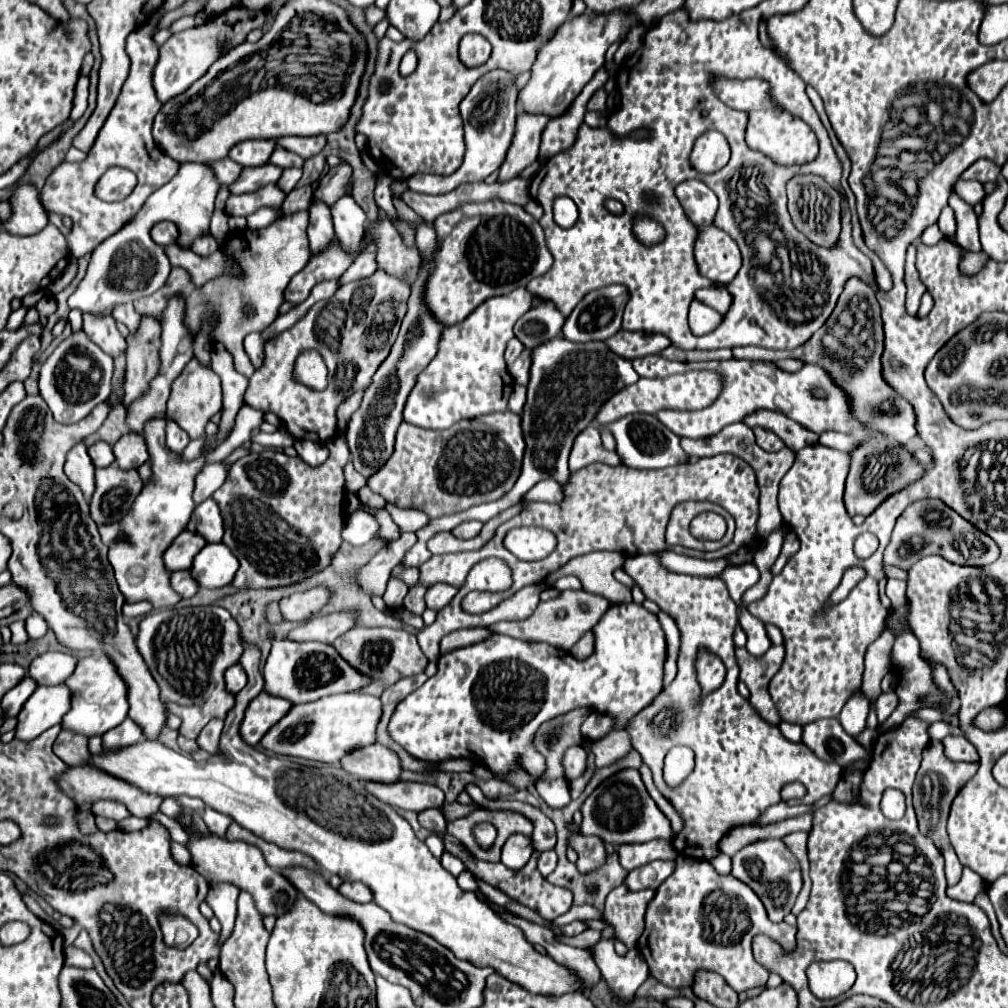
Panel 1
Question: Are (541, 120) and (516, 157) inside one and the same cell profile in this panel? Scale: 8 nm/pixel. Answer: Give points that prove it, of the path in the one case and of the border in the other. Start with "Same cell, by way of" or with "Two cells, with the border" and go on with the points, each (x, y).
Same cell, by way of (520, 144)

